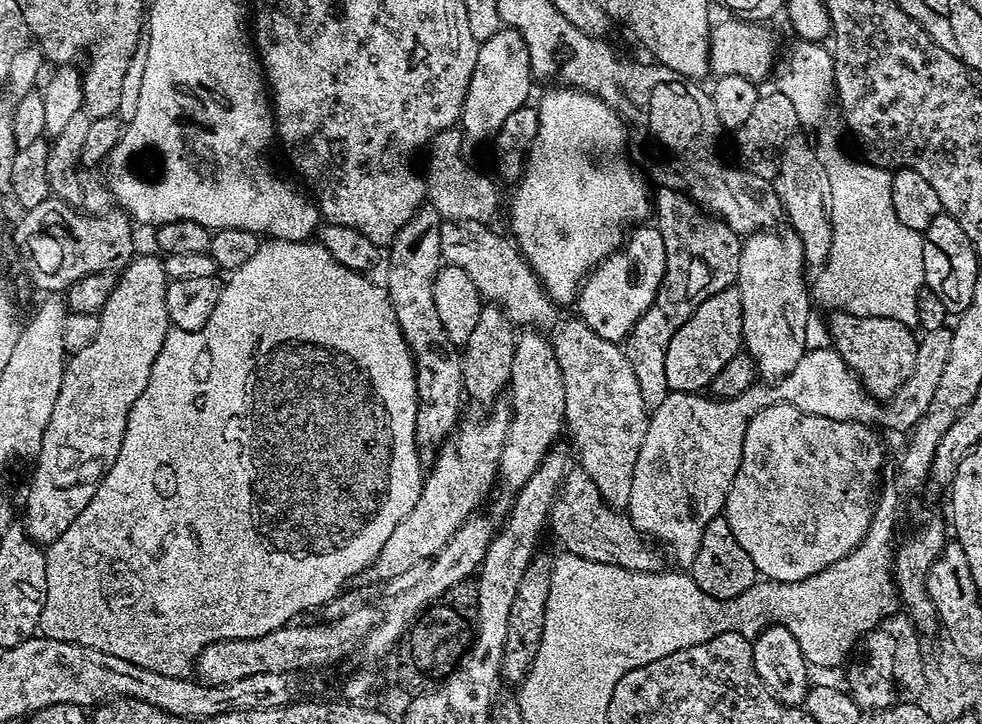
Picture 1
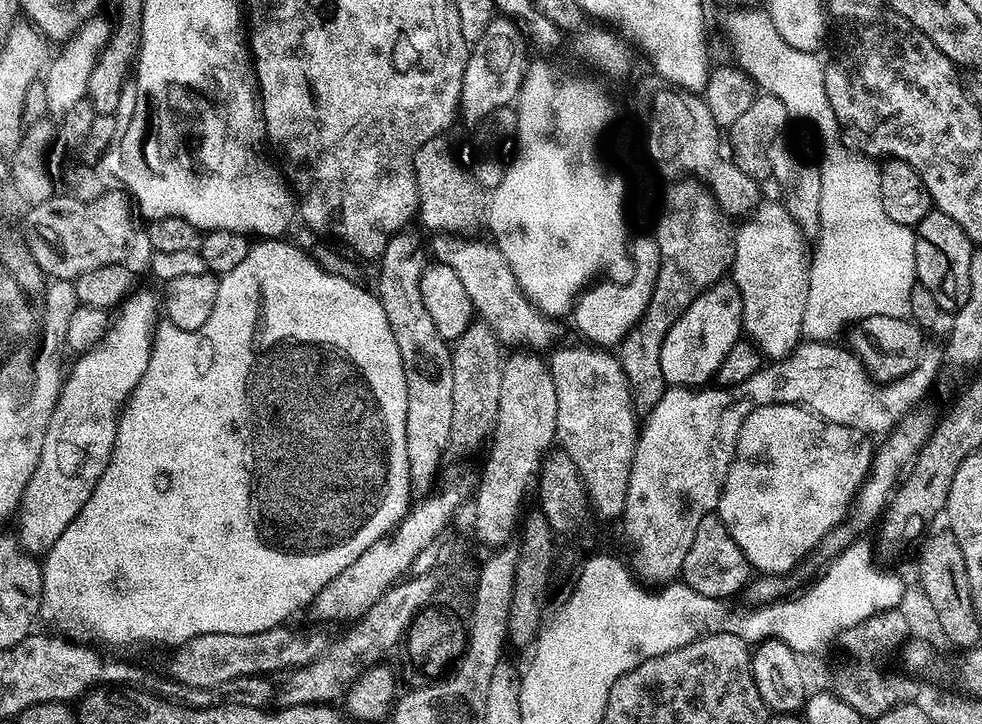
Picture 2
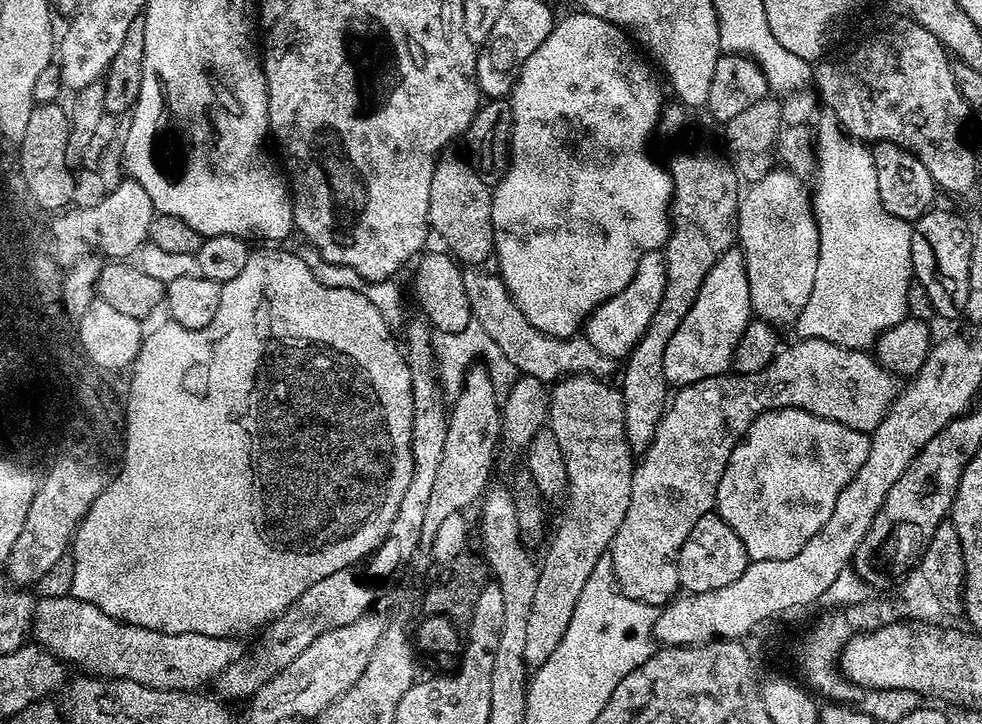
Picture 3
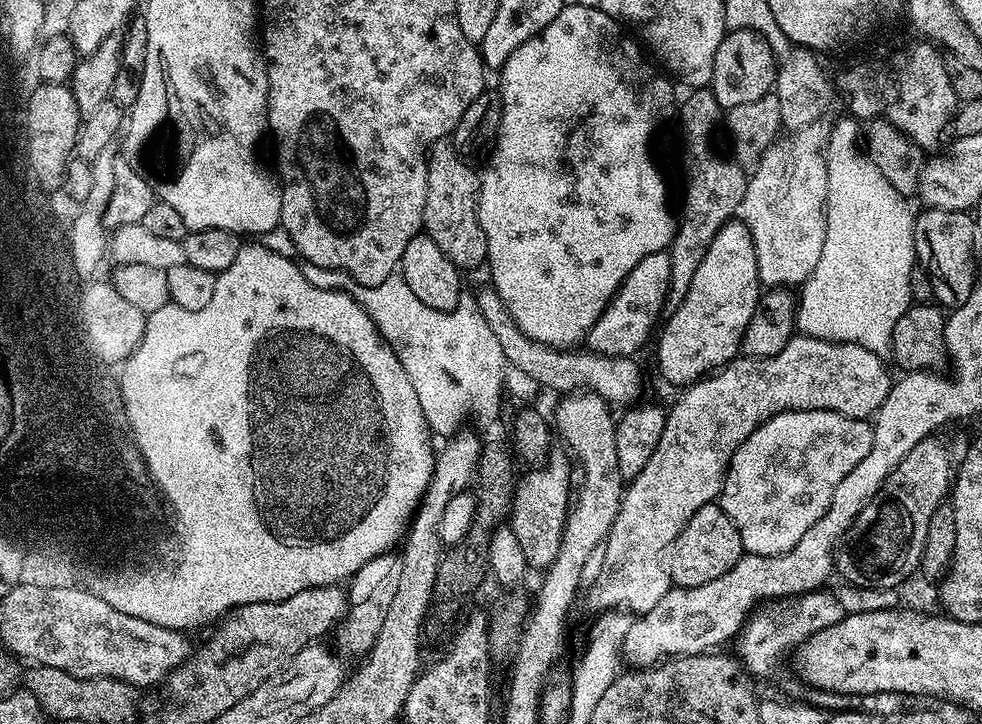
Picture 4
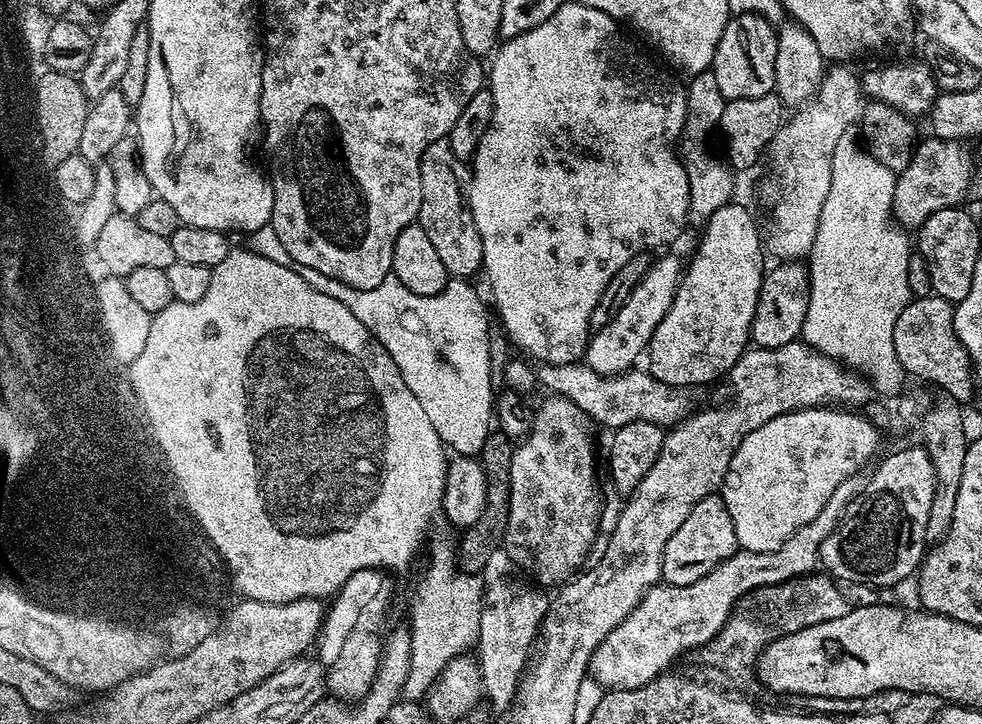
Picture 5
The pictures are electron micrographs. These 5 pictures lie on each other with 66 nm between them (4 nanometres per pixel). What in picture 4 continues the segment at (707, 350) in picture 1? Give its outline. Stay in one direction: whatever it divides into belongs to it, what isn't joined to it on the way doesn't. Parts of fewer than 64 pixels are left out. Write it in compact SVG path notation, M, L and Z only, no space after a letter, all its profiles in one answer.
M733 218L718 230L710 250L706 250L706 258L698 270L694 270L694 282L690 282L690 290L679 306L671 311L672 317L656 344L656 360L660 363L660 372L672 384L687 386L729 364L737 359L741 351L740 343L746 334L746 326L750 326L756 305L760 302L762 285L757 274L754 244L750 238L750 230L744 221Z

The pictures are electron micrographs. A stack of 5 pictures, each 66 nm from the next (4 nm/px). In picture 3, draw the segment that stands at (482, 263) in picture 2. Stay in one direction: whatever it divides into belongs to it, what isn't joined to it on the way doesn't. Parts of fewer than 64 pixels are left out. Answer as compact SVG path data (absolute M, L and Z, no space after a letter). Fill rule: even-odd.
M468 270L464 272L464 285L470 302L470 310L475 323L479 324L485 337L492 341L517 373L533 376L543 382L559 382L566 376L611 377L617 361L606 354L598 354L594 346L583 334L570 337L547 336L528 321L526 314L514 302L510 290L495 271ZM552 380L552 381L550 381Z

